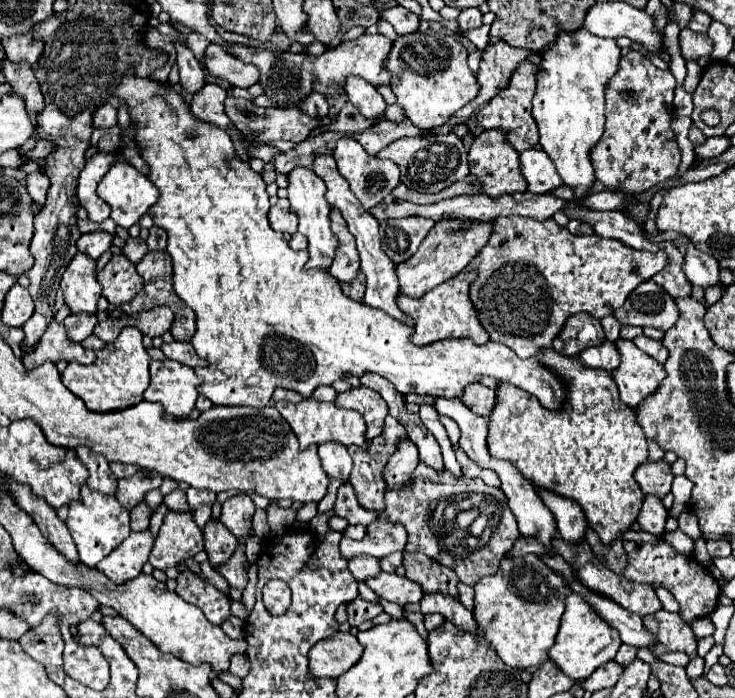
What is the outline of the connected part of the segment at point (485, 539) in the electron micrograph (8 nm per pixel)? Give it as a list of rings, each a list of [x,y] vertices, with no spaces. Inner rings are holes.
[[[419,462],[419,466],[413,470],[411,486],[391,488],[387,492],[387,508],[381,516],[389,522],[397,522],[409,528],[409,542],[405,548],[407,552],[423,552],[429,558],[449,566],[451,570],[455,570],[459,580],[469,586],[475,586],[481,574],[495,574],[499,570],[501,558],[519,538],[515,516],[511,516],[507,500],[503,500],[503,492],[499,492],[499,488],[491,488],[479,478],[457,478],[445,468],[437,472],[423,462]],[[473,494],[477,494],[481,500],[487,500],[487,526],[477,538],[469,528],[459,528],[459,524],[449,518],[449,510],[453,510],[453,506],[461,508],[459,502]]]

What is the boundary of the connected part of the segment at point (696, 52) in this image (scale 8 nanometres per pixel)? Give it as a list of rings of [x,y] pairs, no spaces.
[[[683,28],[679,35],[680,53],[685,60],[697,59],[711,55],[711,40],[707,40],[707,34],[697,34],[687,28]]]

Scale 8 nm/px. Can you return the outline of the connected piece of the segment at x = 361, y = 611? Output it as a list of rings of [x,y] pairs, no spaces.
[[[355,598],[353,602],[347,604],[347,614],[349,614],[349,624],[351,626],[361,626],[363,622],[373,620],[381,612],[383,612],[383,606],[381,604],[367,602],[363,598]]]

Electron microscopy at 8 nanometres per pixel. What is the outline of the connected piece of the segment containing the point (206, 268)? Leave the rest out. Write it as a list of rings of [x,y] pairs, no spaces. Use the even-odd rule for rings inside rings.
[[[129,72],[121,86],[115,90],[115,96],[119,96],[121,100],[127,102],[129,106],[129,114],[131,114],[131,120],[135,124],[139,124],[137,128],[137,136],[135,140],[143,146],[143,160],[151,166],[151,182],[157,186],[161,198],[159,202],[149,210],[149,214],[153,216],[155,224],[159,228],[163,228],[169,236],[169,246],[167,246],[167,252],[171,254],[171,264],[173,264],[173,288],[177,292],[177,296],[189,306],[195,310],[197,314],[197,332],[195,336],[191,338],[191,344],[195,348],[195,352],[199,352],[199,356],[203,360],[209,362],[208,366],[202,368],[194,368],[195,372],[199,376],[203,376],[203,382],[199,384],[197,392],[203,394],[205,398],[209,398],[215,406],[253,406],[253,408],[265,408],[273,396],[273,390],[277,386],[281,388],[289,388],[289,390],[295,390],[299,392],[301,396],[309,398],[313,394],[313,390],[321,384],[333,384],[335,380],[339,378],[349,378],[349,376],[355,376],[355,378],[361,378],[365,372],[373,372],[373,374],[379,374],[383,376],[385,380],[389,380],[401,394],[429,394],[429,396],[443,396],[443,398],[451,398],[451,396],[461,396],[463,394],[463,388],[471,382],[477,382],[479,376],[493,376],[497,380],[507,380],[509,384],[533,394],[543,408],[549,408],[549,410],[559,410],[563,406],[563,384],[559,384],[559,378],[545,370],[537,358],[527,358],[527,360],[521,360],[519,356],[515,356],[511,352],[511,348],[507,348],[505,344],[499,344],[499,342],[487,342],[483,346],[477,346],[473,340],[467,340],[467,338],[459,338],[459,340],[443,340],[443,342],[435,342],[435,344],[429,344],[429,346],[415,346],[411,342],[411,334],[413,330],[397,320],[393,320],[391,316],[383,314],[381,310],[377,308],[371,308],[371,306],[363,306],[355,300],[351,300],[349,296],[345,296],[341,292],[341,284],[329,276],[327,270],[307,270],[305,268],[305,262],[309,260],[309,252],[303,250],[303,252],[295,252],[289,248],[289,244],[283,240],[283,234],[279,232],[273,232],[271,226],[269,226],[269,220],[267,220],[267,212],[269,212],[269,196],[265,192],[265,182],[261,178],[261,174],[253,172],[249,168],[247,162],[241,162],[237,156],[235,156],[235,148],[233,148],[233,140],[229,138],[229,134],[221,128],[215,128],[215,126],[209,126],[209,124],[203,124],[201,120],[197,120],[191,112],[189,112],[189,106],[185,104],[185,100],[177,94],[177,92],[169,92],[167,90],[167,82],[155,82],[151,78],[137,78],[133,72]],[[187,132],[203,132],[203,136],[199,136],[199,140],[187,140]],[[223,156],[231,156],[231,160],[235,160],[235,168],[227,168],[227,164],[223,164]]]

